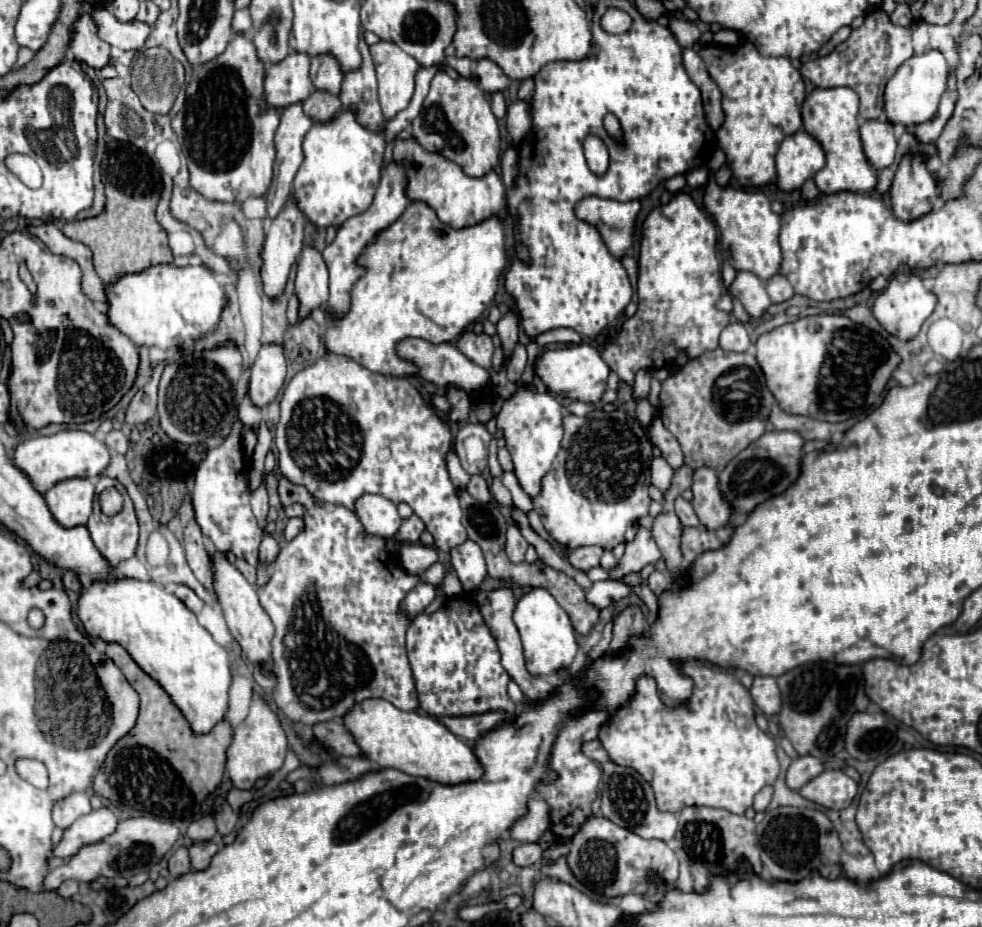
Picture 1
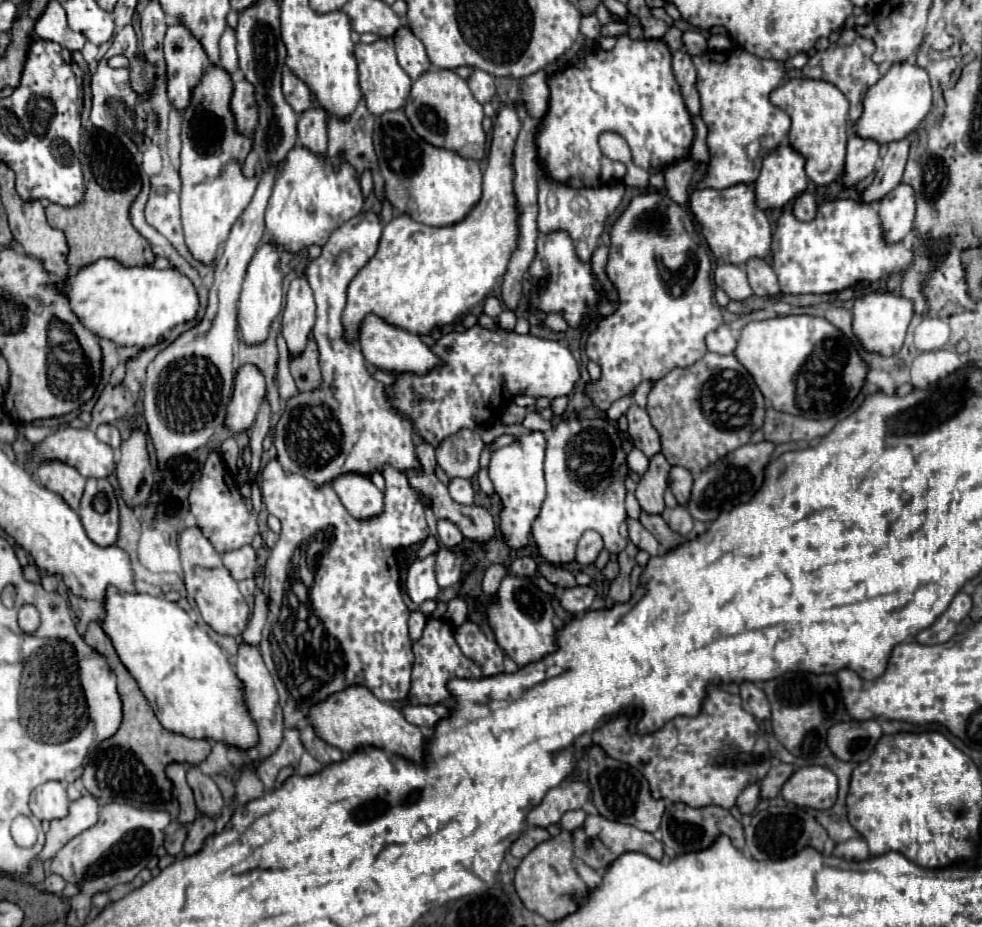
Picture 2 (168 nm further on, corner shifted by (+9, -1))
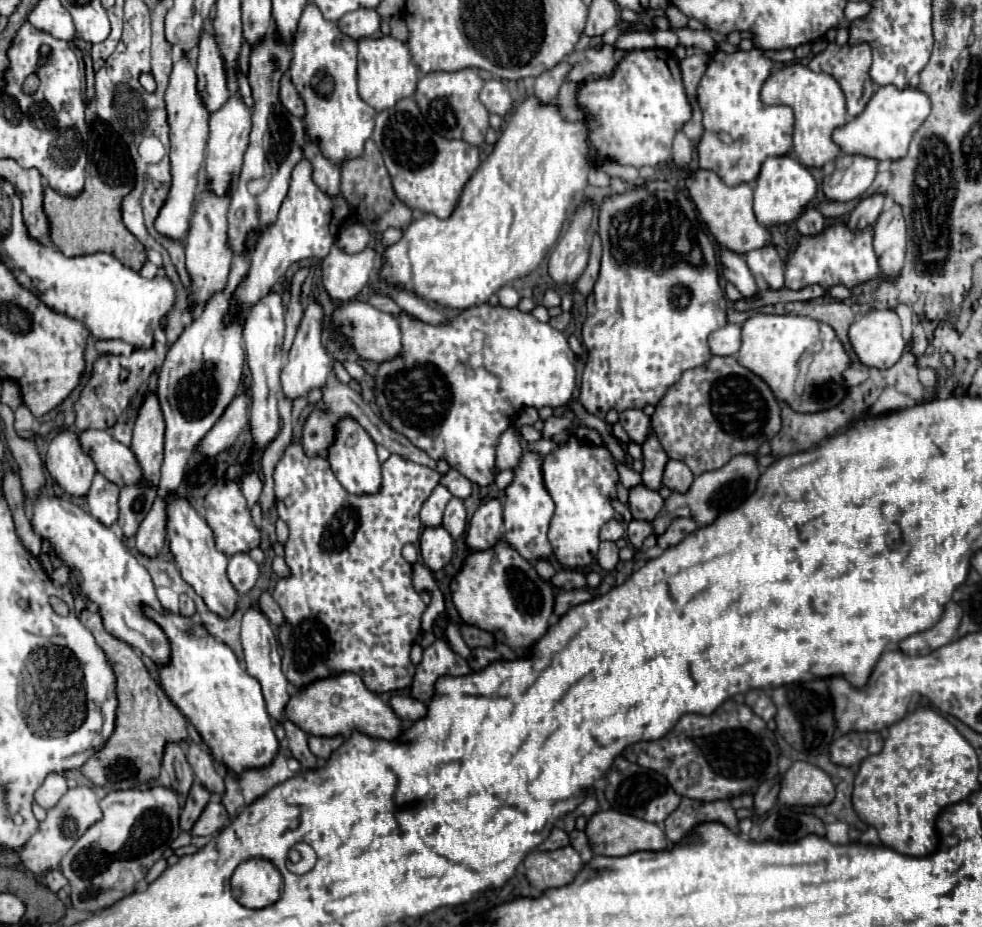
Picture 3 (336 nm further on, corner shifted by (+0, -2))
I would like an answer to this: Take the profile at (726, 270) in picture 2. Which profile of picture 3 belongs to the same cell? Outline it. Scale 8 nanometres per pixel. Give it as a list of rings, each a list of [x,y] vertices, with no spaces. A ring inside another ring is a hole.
[[[723,249],[721,257],[719,257],[721,273],[729,283],[733,283],[743,293],[743,297],[751,297],[757,293],[757,285],[755,285],[755,279],[751,277],[751,271],[747,269],[747,263],[743,261],[743,257],[745,257],[743,253]]]

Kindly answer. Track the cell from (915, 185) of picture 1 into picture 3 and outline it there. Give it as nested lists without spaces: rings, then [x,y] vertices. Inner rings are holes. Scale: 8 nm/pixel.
[[[889,205],[873,225],[873,249],[885,277],[895,277],[905,259],[907,229],[899,205]]]

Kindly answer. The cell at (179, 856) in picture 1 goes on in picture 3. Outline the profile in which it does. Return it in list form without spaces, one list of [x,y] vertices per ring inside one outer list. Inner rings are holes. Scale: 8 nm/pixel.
[[[195,781],[191,791],[189,791],[189,795],[187,795],[183,813],[181,813],[181,829],[183,831],[189,831],[193,827],[193,823],[199,819],[201,811],[209,803],[209,797],[211,797],[211,791],[205,789],[199,781]]]

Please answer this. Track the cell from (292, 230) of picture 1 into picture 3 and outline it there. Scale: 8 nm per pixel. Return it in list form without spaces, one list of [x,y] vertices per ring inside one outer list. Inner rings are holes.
[[[271,293],[263,297],[257,305],[251,307],[251,311],[245,317],[243,323],[243,339],[245,339],[245,353],[247,353],[247,365],[251,369],[251,415],[249,415],[249,433],[253,439],[255,449],[265,449],[281,427],[281,417],[277,411],[277,399],[281,391],[279,373],[285,363],[283,355],[283,335],[285,335],[285,309],[281,303],[281,295]]]

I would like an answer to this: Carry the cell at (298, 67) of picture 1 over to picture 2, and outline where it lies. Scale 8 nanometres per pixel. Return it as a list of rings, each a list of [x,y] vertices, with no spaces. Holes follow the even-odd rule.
[[[240,78],[234,82],[234,94],[232,94],[230,106],[232,106],[232,112],[236,116],[238,130],[242,134],[252,134],[254,128],[258,128],[260,108],[256,106],[254,86],[246,78]]]

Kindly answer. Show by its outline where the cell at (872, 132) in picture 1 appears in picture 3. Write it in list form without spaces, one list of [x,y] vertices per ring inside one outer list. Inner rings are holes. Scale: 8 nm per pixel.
[[[839,155],[835,171],[823,177],[823,193],[829,201],[847,203],[861,199],[875,179],[877,161],[861,155]]]

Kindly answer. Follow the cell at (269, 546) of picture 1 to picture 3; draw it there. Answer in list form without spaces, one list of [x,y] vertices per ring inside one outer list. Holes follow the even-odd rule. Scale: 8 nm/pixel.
[[[237,553],[229,559],[227,579],[237,589],[239,595],[247,593],[255,585],[257,577],[259,577],[259,567],[247,553]]]

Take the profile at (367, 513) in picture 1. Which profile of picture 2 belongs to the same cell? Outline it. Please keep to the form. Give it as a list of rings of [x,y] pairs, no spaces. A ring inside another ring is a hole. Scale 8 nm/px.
[[[344,474],[334,480],[332,488],[356,520],[370,520],[384,512],[384,494],[372,484],[370,478],[360,474]]]

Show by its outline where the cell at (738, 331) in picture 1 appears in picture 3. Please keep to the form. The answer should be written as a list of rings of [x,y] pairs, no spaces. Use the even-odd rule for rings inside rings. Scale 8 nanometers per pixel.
[[[725,325],[717,329],[709,337],[709,349],[713,355],[737,355],[741,347],[741,327],[739,325]]]

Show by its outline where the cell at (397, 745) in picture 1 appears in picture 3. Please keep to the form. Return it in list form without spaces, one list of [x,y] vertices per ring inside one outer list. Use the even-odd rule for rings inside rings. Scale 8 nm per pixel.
[[[341,673],[339,677],[315,681],[315,685],[307,685],[307,689],[297,689],[285,705],[285,717],[289,717],[305,733],[321,737],[341,735],[347,739],[351,737],[351,729],[357,729],[369,737],[391,741],[403,731],[401,719],[393,713],[393,709],[371,693],[355,673]]]

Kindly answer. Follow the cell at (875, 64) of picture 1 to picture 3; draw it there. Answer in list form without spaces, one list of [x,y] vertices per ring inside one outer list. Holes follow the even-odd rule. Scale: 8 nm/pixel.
[[[829,43],[825,51],[821,51],[809,61],[811,71],[827,73],[841,85],[851,117],[859,115],[867,105],[867,101],[863,101],[865,85],[873,85],[869,77],[869,67],[871,67],[871,49],[867,43],[863,45]]]

